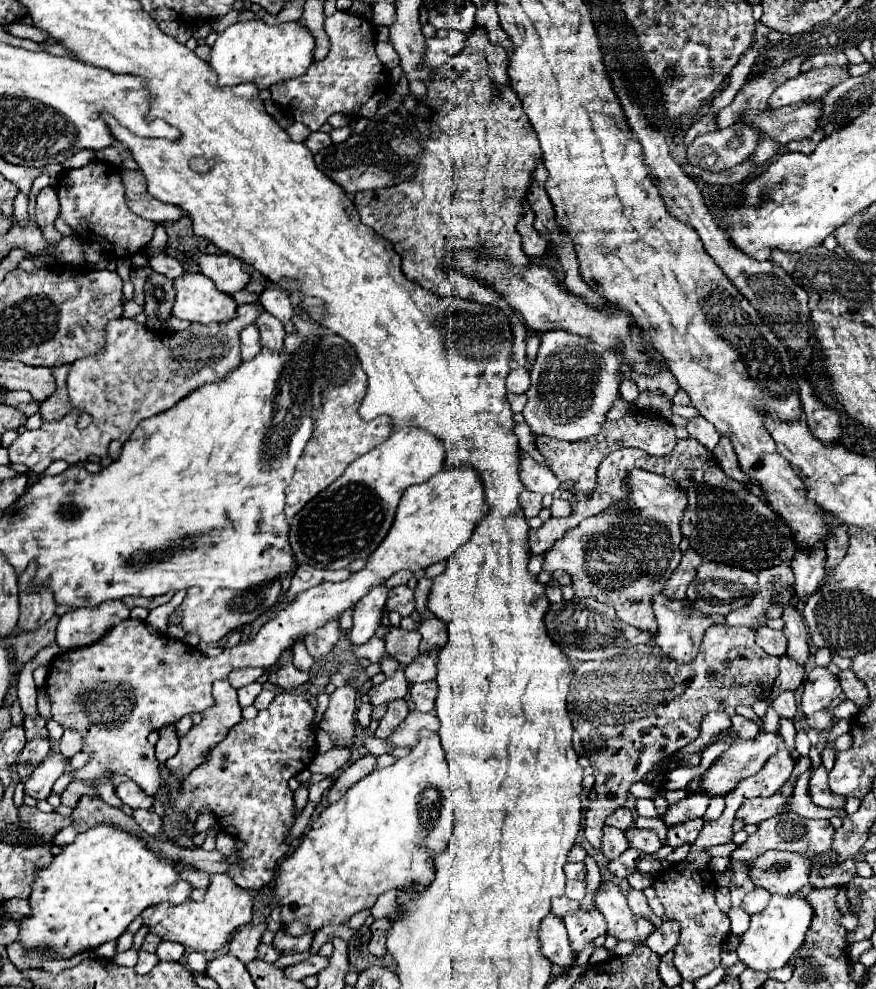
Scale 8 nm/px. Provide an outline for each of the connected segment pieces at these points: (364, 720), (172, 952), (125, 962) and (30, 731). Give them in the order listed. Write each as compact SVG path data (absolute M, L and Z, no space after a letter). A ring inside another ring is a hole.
M363 702L363 704L359 706L359 710L357 710L357 722L359 722L363 728L367 728L369 722L371 722L371 710L373 710L373 706L371 706L369 702Z
M163 940L157 948L157 956L159 960L173 960L177 962L185 952L185 946L179 944L179 942L171 942L171 940Z
M129 948L127 952L119 952L113 956L113 962L121 964L121 966L135 966L137 964L137 950Z
M37 714L35 718L31 716L25 716L25 734L27 734L27 740L31 740L31 736L47 736L47 726L45 726L45 718L41 714Z

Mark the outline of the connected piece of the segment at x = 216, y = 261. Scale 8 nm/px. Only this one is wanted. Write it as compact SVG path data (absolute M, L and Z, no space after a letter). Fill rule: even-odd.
M203 254L199 258L199 270L201 270L201 274L205 274L207 278L211 278L215 282L217 290L221 290L225 294L243 290L251 278L243 270L243 262L229 254L219 254L219 256Z

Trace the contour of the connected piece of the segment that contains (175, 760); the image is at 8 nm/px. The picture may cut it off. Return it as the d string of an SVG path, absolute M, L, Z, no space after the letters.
M217 680L213 684L213 698L215 698L215 704L201 712L201 716L203 716L201 724L191 728L191 732L181 740L179 752L165 762L167 768L171 772L175 772L175 776L183 776L183 772L189 772L191 768L195 768L195 764L201 764L203 762L203 752L207 752L207 748L211 748L219 740L223 740L223 736L227 736L231 726L235 726L241 720L241 706L237 702L237 690L229 684L229 680Z

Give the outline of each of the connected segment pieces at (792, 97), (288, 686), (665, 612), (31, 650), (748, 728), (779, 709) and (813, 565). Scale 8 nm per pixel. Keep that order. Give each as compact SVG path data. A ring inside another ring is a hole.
M823 66L809 72L801 72L797 78L781 84L775 94L771 94L771 108L787 106L787 104L803 104L821 100L827 90L845 82L849 78L847 66Z
M289 650L281 652L279 660L281 660L281 666L269 672L269 682L281 686L283 690L293 690L311 678L309 672L303 672L293 666L293 654Z
M659 592L653 596L653 612L655 612L655 618L659 622L659 630L657 630L657 636L653 638L653 642L657 646L663 648L663 652L667 652L671 658L675 658L677 662L687 662L695 656L695 652L699 650L699 644L701 644L701 638L703 638L703 632L715 624L715 620L701 612L689 598L683 598L683 600L675 600L671 596L667 596L665 592Z
M53 616L49 622L45 622L41 628L33 632L19 632L19 636L11 638L13 650L15 650L15 670L21 670L25 662L29 662L37 652L51 646L55 642L55 626L59 622L59 616Z
M741 714L733 716L733 728L737 732L737 738L753 738L759 732L757 722L751 718L745 718Z
M791 690L781 692L775 700L771 700L771 706L773 706L773 710L775 710L779 716L783 716L783 718L793 718L795 712L797 712L795 692L791 692Z
M821 544L811 554L795 552L791 560L791 570L795 574L795 594L799 602L803 602L807 596L811 596L817 590L825 574L825 556L827 554Z

